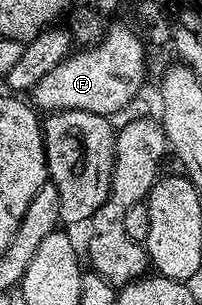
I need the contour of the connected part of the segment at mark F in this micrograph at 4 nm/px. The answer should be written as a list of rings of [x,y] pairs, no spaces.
[[[113,25],[104,38],[91,48],[85,49],[84,54],[72,54],[63,58],[58,68],[46,72],[42,80],[30,92],[30,102],[37,111],[55,112],[57,110],[89,110],[95,114],[109,116],[124,108],[130,100],[141,93],[140,85],[144,82],[144,46],[146,42],[139,33],[136,34],[128,26]]]

